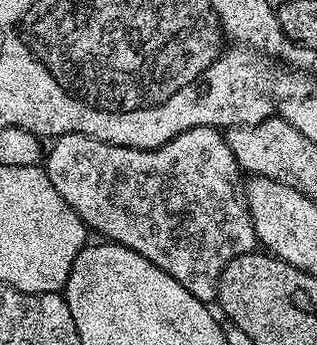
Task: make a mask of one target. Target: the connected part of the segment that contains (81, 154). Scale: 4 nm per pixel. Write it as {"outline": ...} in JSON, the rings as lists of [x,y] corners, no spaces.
{"outline":[[[214,126],[191,128],[189,132],[178,134],[173,140],[161,144],[161,148],[153,148],[152,150],[109,144],[105,140],[97,140],[93,136],[85,136],[84,134],[63,134],[50,143],[45,154],[45,169],[49,180],[53,180],[53,188],[57,188],[57,192],[61,192],[61,200],[65,200],[65,204],[69,204],[69,208],[73,208],[77,212],[77,216],[81,216],[83,223],[94,233],[96,230],[99,236],[102,236],[106,241],[116,242],[118,246],[124,246],[141,256],[145,256],[145,260],[157,264],[157,268],[161,268],[169,276],[173,276],[173,280],[180,282],[185,289],[193,292],[193,296],[197,296],[197,300],[202,302],[214,303],[219,297],[221,274],[225,272],[228,264],[237,260],[237,256],[252,253],[256,249],[254,220],[251,219],[251,214],[247,211],[244,195],[240,191],[239,194],[235,191],[235,177],[240,177],[241,174],[239,164],[229,148],[226,137]]]}

